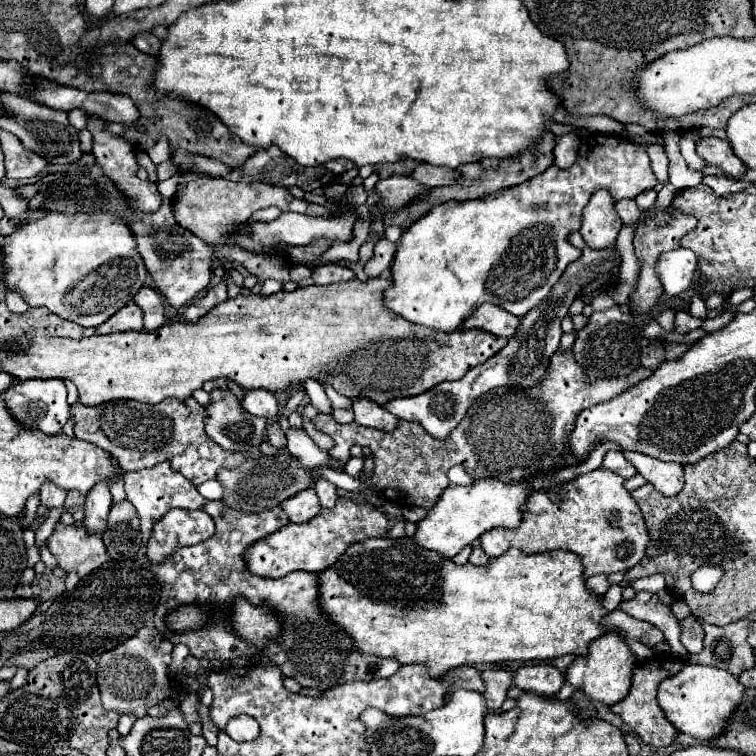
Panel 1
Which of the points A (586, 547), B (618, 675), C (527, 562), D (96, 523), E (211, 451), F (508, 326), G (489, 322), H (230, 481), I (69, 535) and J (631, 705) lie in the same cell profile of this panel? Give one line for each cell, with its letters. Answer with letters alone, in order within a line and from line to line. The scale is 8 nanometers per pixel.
A
B
C
D
E
F G
H
I
J

